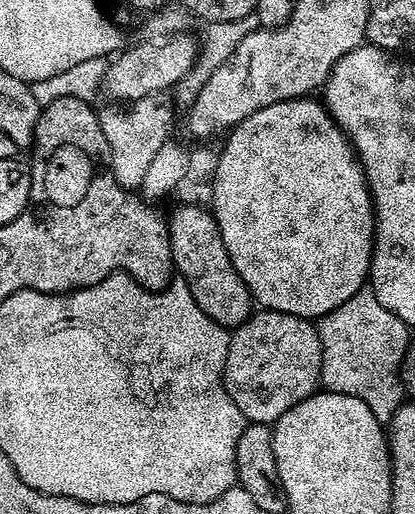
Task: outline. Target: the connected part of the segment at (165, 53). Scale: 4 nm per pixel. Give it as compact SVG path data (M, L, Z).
M176 33L165 41L140 41L137 45L130 45L115 58L116 62L112 61L107 66L102 84L105 90L108 88L110 96L121 97L119 100L124 103L140 100L143 96L155 93L167 94L171 85L172 88L179 86L196 66L196 59L201 50L197 40L195 43L186 33Z

